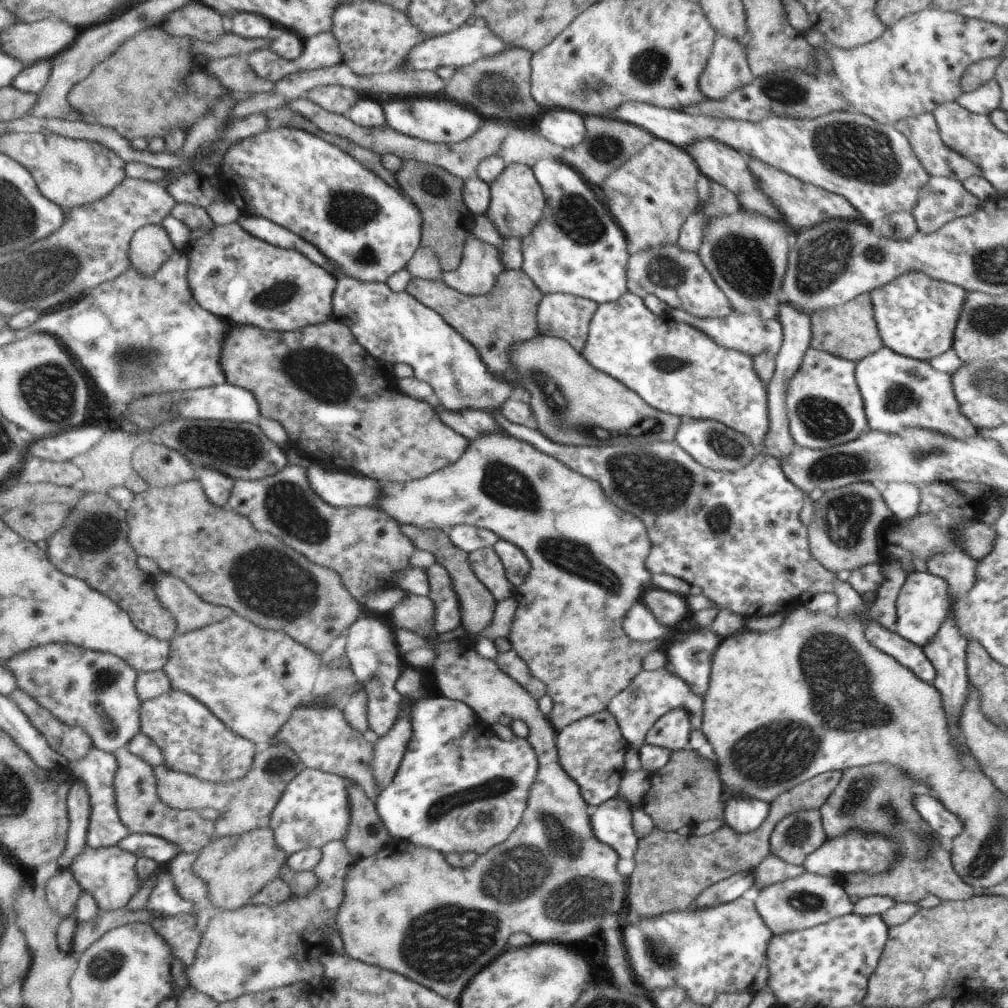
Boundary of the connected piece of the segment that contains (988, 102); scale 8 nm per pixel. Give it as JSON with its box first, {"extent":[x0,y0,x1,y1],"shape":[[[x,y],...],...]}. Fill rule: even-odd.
{"extent":[956,79,1001,115],"shape":[[[995,79],[979,86],[976,90],[960,95],[956,100],[970,112],[989,115],[995,108],[1001,106],[1001,88]]]}

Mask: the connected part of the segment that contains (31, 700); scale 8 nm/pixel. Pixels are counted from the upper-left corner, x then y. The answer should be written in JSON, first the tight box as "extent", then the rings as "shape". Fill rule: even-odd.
{"extent":[10,688,94,761],"shape":[[[17,688],[10,696],[20,705],[40,732],[43,732],[52,748],[69,761],[77,761],[88,756],[94,746],[93,738],[83,726],[62,722],[49,708],[40,704],[35,696]]]}

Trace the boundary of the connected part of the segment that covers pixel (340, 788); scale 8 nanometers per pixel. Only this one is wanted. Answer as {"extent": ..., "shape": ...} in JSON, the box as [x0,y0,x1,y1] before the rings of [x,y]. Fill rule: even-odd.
{"extent":[270,767,352,856],"shape":[[[306,767],[291,783],[285,795],[282,797],[280,804],[276,807],[273,814],[272,824],[270,828],[275,832],[278,844],[291,856],[297,852],[303,851],[304,849],[318,847],[324,850],[327,844],[332,841],[344,841],[346,840],[349,832],[351,831],[352,824],[352,805],[351,805],[351,792],[348,788],[348,780],[336,773],[329,773],[328,771],[323,771],[320,769],[313,769]]]}

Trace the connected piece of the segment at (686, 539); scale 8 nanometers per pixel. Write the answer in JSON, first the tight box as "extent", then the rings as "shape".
{"extent":[491,408,935,684],"shape":[[[502,408],[491,413],[506,434],[532,443],[568,468],[574,468],[576,472],[599,481],[606,496],[620,504],[620,508],[628,508],[629,513],[636,512],[634,515],[648,524],[647,532],[652,532],[652,556],[647,556],[647,559],[652,575],[665,574],[681,578],[690,586],[702,588],[703,594],[713,600],[717,608],[728,609],[748,619],[784,613],[788,608],[806,605],[821,592],[832,592],[837,596],[836,609],[840,617],[858,623],[862,635],[874,647],[900,661],[920,680],[932,684],[935,668],[926,658],[923,648],[872,620],[868,614],[867,599],[848,583],[839,583],[835,572],[824,568],[811,557],[806,544],[806,524],[800,522],[803,492],[784,476],[782,468],[771,456],[760,453],[748,466],[731,474],[730,471],[715,471],[701,465],[676,441],[650,445],[563,445],[550,440],[538,428],[532,430],[510,422],[502,414]]]}

